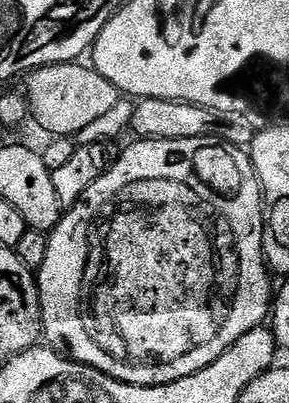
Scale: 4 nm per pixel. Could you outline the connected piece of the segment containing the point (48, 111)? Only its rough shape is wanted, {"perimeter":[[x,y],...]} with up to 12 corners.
{"perimeter":[[79,61],[26,76],[30,118],[74,137],[121,97]]}

